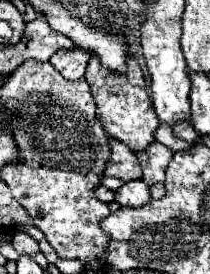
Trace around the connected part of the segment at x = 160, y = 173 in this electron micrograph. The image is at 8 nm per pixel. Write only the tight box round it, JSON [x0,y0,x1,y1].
[135,141,173,185]

